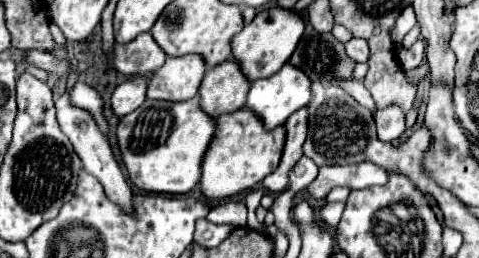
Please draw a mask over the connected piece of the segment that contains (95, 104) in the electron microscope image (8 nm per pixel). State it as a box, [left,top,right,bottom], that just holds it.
[71,83,109,135]

